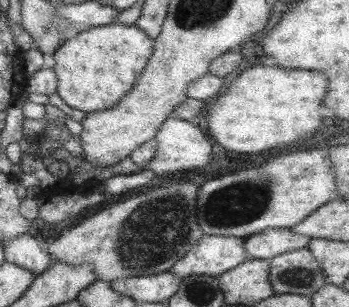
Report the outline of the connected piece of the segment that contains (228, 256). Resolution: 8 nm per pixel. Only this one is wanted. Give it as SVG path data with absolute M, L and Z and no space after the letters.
M203 235L182 256L169 273L183 278L189 275L217 277L247 260L244 238Z

